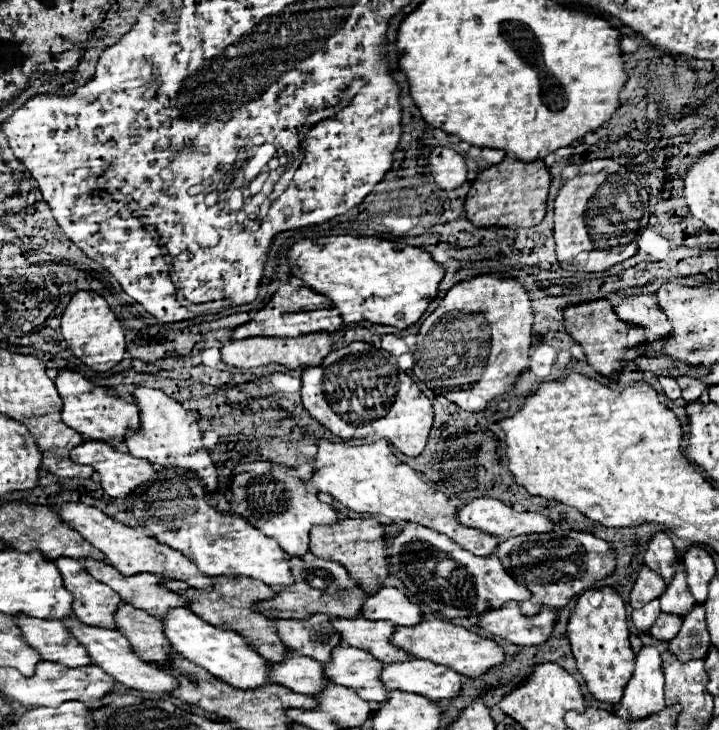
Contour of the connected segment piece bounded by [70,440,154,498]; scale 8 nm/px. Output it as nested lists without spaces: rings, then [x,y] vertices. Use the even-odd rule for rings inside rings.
[[[84,440],[80,446],[72,448],[70,460],[76,462],[76,464],[92,466],[100,474],[100,484],[102,484],[104,492],[108,496],[112,496],[112,498],[126,498],[136,486],[152,480],[152,476],[154,476],[154,468],[152,468],[152,464],[148,460],[134,458],[128,452],[116,450],[108,442],[98,442],[98,440]]]

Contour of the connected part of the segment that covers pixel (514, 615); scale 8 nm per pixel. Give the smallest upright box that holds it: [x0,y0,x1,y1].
[478,602,556,646]

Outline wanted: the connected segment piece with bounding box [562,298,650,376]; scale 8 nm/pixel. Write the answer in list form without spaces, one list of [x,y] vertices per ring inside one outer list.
[[[598,298],[582,304],[572,304],[562,310],[566,332],[582,346],[588,364],[602,376],[616,376],[622,362],[628,358],[628,348],[648,342],[650,332],[642,326],[628,324],[616,316],[610,298]]]

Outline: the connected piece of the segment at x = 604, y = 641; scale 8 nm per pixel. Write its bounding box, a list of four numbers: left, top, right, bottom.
[566,586,634,704]

